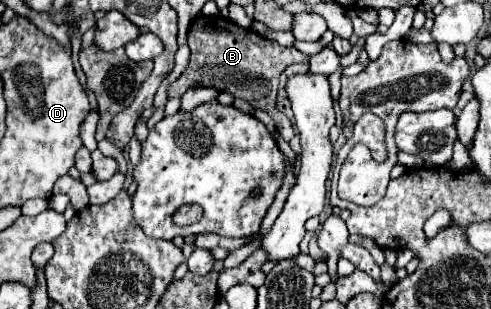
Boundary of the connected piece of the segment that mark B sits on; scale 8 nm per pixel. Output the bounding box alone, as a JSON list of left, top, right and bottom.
[168,17,308,141]

